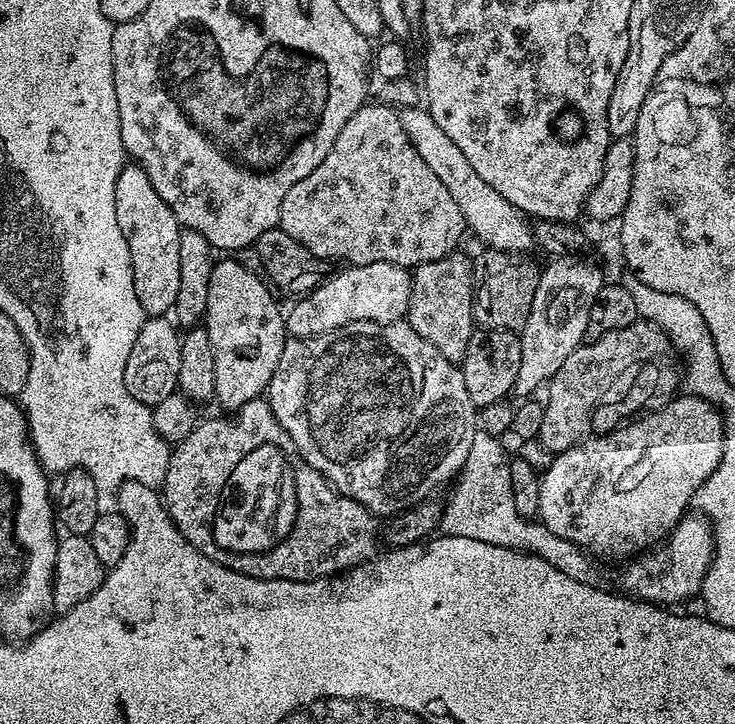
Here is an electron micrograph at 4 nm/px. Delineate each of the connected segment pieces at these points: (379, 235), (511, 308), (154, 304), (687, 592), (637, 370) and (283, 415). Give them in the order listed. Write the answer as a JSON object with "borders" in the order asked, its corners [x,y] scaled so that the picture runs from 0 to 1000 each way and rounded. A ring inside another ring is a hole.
{"borders":[[[[498,141],[479,159],[476,169],[471,169],[471,174],[465,174],[465,185],[460,185],[460,191],[454,191],[454,202],[449,202],[449,213],[444,213],[444,218],[438,218],[438,224],[433,224],[430,233],[422,240],[416,240],[416,246],[411,246],[411,251],[403,253],[389,267],[389,273],[384,273],[378,312],[389,323],[395,323],[395,329],[405,329],[405,334],[411,334],[411,340],[416,340],[416,345],[433,351],[448,362],[469,359],[467,363],[473,367],[531,362],[556,373],[565,373],[571,365],[616,352],[624,344],[620,341],[624,340],[626,330],[634,326],[634,311],[629,301],[629,290],[623,290],[623,279],[618,279],[618,273],[612,273],[612,262],[607,262],[607,257],[601,257],[601,250],[590,242],[590,235],[585,235],[585,229],[580,229],[580,224],[574,224],[569,207],[563,207],[563,202],[558,202],[558,191],[552,191],[552,180],[547,180],[543,153],[521,141],[506,142]]],[[[668,345],[654,349],[642,367],[642,438],[654,454],[690,453],[693,459],[706,460],[716,450],[736,372],[713,351]]],[[[182,224],[170,225],[158,247],[155,296],[161,296],[161,312],[177,345],[182,373],[182,406],[188,406],[188,417],[193,417],[197,438],[233,432],[242,412],[242,334],[248,316],[231,285],[226,285],[226,279],[215,273],[215,262],[210,262],[199,235],[193,235]]],[[[951,710],[932,711],[909,739],[902,754],[856,772],[844,790],[844,807],[853,822],[894,837],[925,837],[948,822],[969,780],[971,747],[962,718]]],[[[868,439],[846,456],[790,475],[770,494],[759,517],[743,532],[746,552],[739,559],[732,613],[746,627],[776,622],[807,598],[820,598],[829,588],[875,570],[886,552],[893,561],[907,558],[921,546],[927,530],[928,508],[909,463],[895,449]]],[[[488,442],[437,464],[400,464],[388,468],[384,494],[378,494],[378,511],[373,511],[373,522],[367,522],[365,529],[362,551],[384,594],[389,594],[395,605],[400,605],[405,627],[411,627],[411,633],[416,633],[416,638],[422,638],[427,649],[442,657],[457,678],[487,693],[498,706],[517,715],[532,715],[565,696],[578,695],[592,674],[601,673],[610,662],[614,664],[624,659],[639,627],[645,599],[650,594],[648,588],[650,565],[639,555],[639,544],[634,544],[630,512],[607,494],[601,494],[601,489],[596,489],[596,483],[590,483],[590,478],[585,478],[585,472],[580,472],[580,467],[569,463],[552,445],[510,448]]]]}

